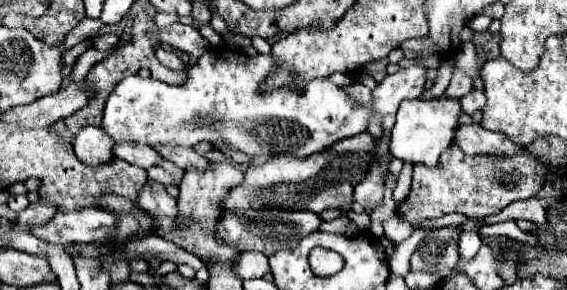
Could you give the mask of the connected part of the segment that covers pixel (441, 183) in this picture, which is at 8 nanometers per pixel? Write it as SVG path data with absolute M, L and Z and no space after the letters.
M453 144L441 154L437 166L413 166L411 192L399 206L399 216L409 224L417 224L427 218L439 218L451 212L459 212L473 220L483 220L501 212L511 202L535 196L543 188L547 174L547 164L539 162L527 150L521 150L513 156L469 156Z

